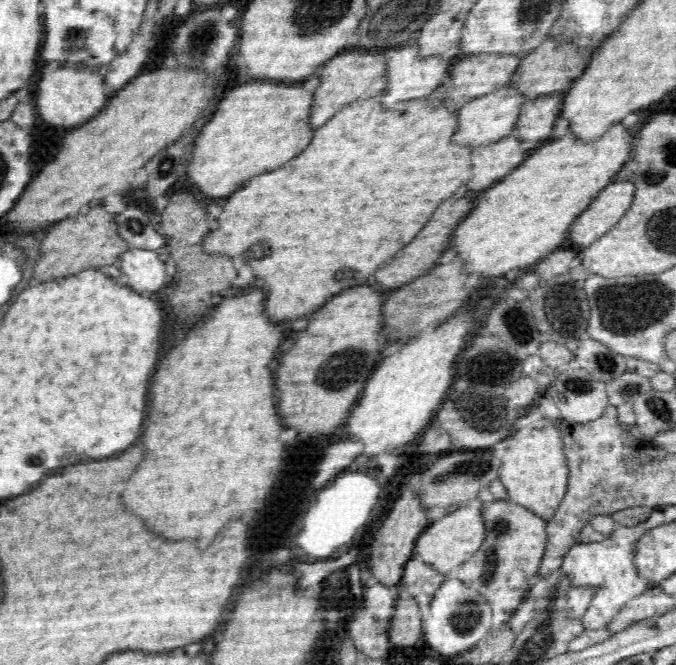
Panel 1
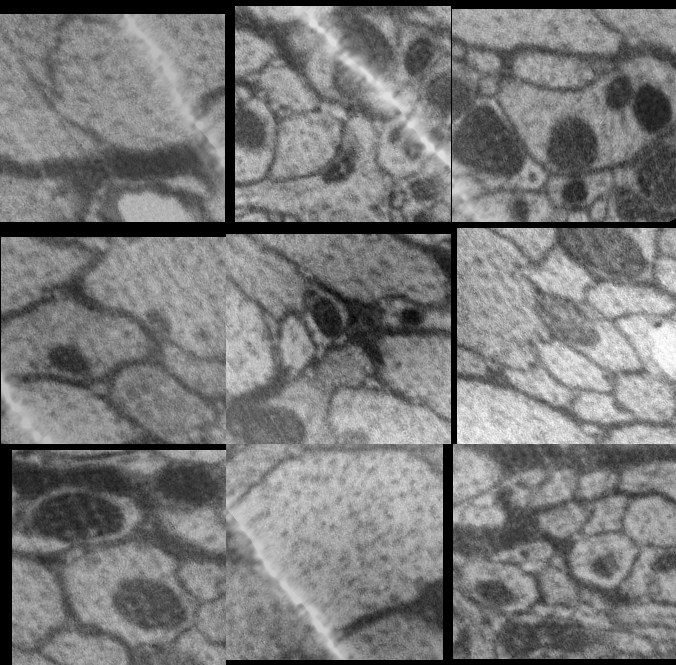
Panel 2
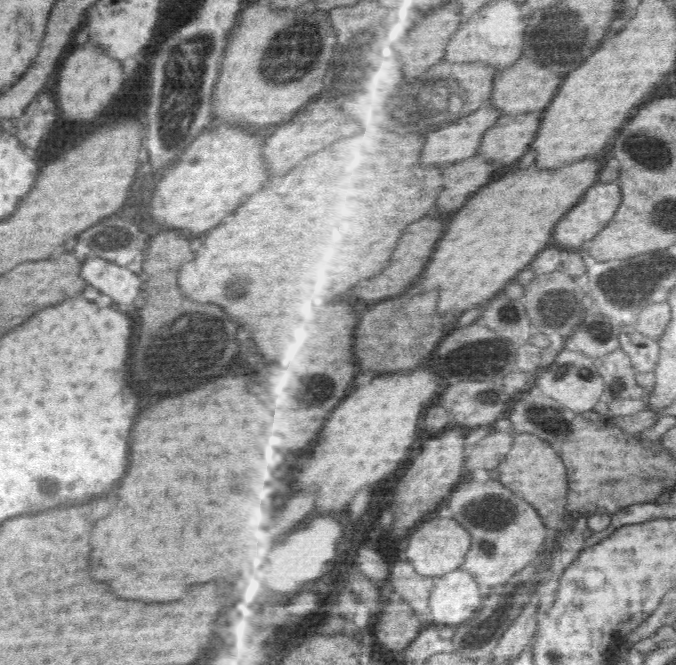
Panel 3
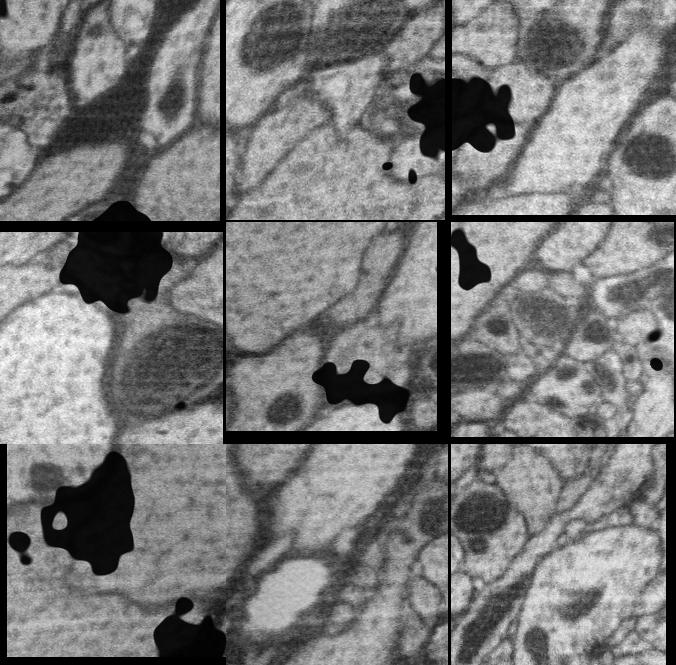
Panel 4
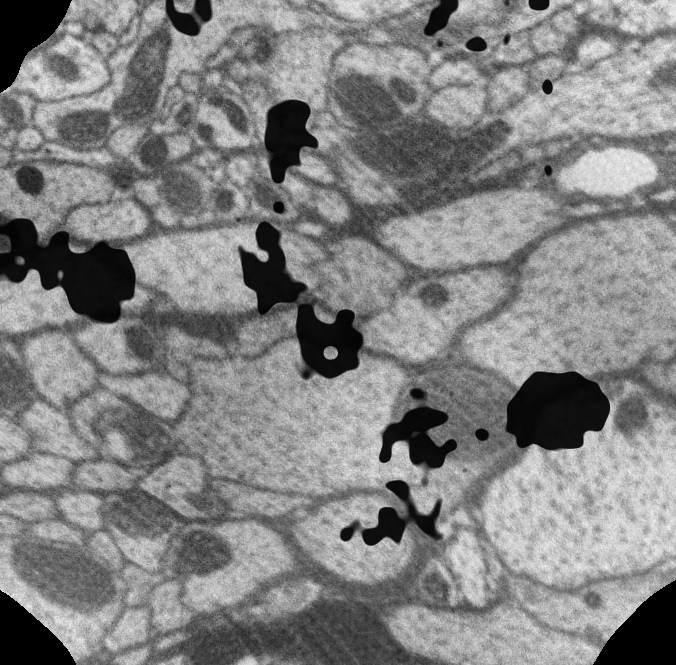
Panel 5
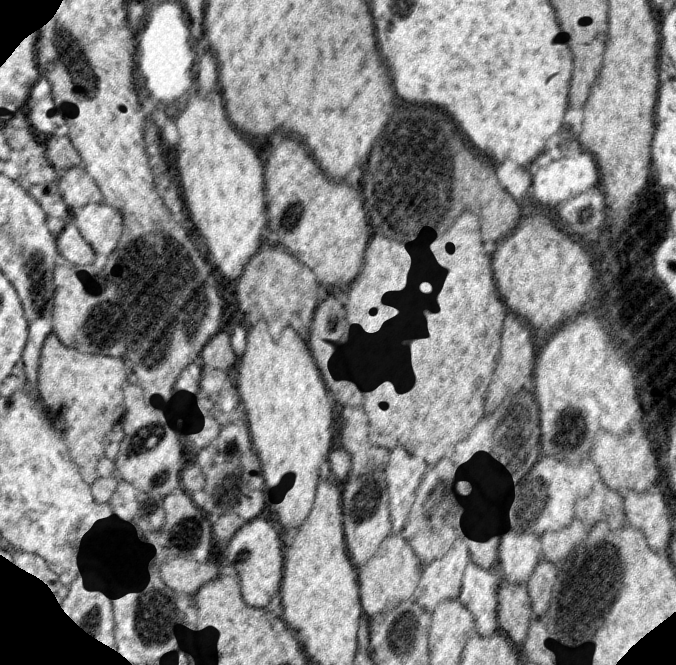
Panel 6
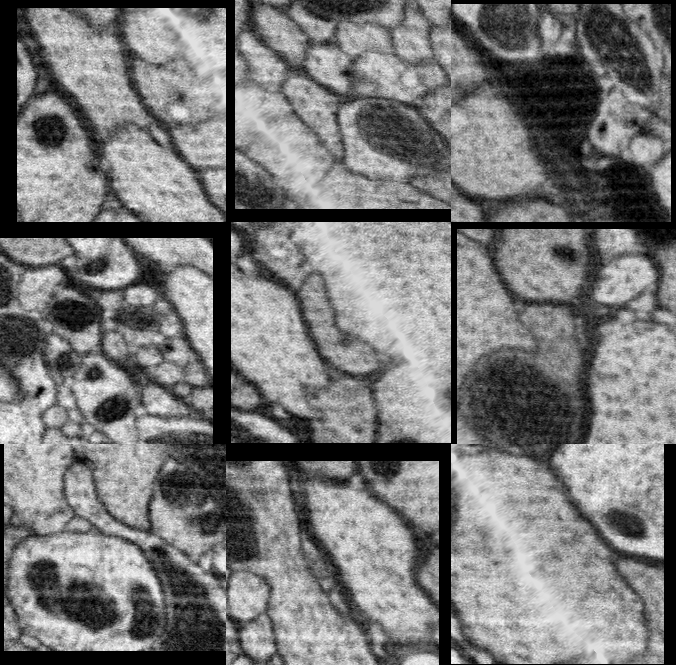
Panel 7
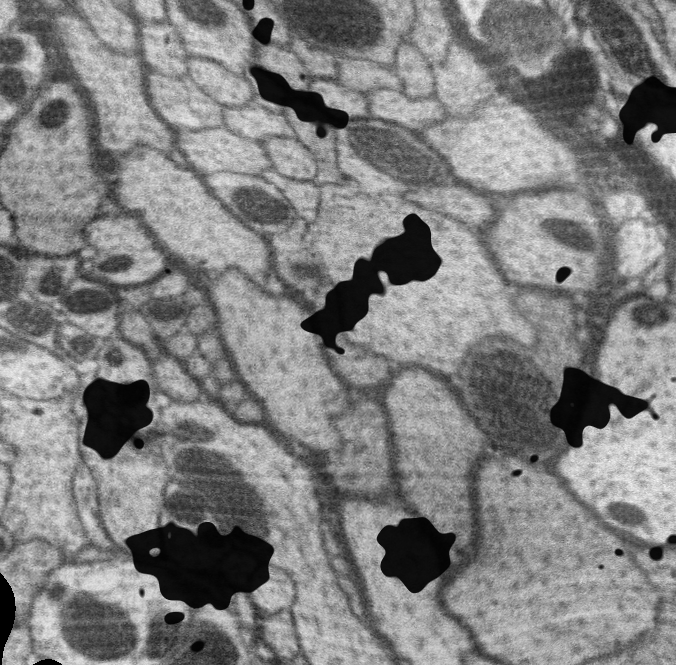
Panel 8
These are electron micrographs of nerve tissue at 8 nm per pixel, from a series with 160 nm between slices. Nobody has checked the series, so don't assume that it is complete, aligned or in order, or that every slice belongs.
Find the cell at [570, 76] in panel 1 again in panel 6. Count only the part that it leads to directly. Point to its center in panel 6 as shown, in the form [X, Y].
[388, 577]

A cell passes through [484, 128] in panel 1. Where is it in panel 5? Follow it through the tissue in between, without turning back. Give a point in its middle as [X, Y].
[165, 396]

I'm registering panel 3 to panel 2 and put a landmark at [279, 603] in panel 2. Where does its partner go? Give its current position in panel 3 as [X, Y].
[53, 507]

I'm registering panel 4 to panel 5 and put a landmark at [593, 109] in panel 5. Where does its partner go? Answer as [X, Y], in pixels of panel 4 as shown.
[341, 649]

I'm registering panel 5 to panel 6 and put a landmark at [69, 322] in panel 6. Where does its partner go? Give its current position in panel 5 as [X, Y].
[363, 66]

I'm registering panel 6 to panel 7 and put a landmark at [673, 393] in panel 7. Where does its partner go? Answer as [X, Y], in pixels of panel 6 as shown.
[520, 59]

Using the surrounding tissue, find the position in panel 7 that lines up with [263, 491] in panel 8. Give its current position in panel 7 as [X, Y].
[244, 496]

